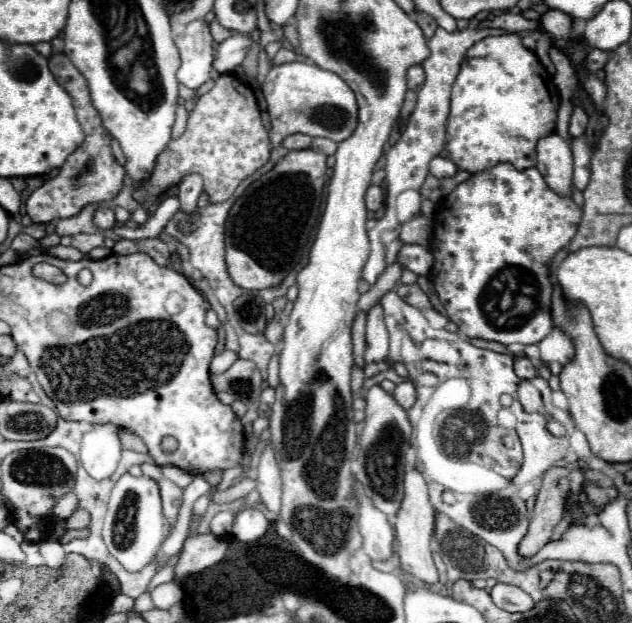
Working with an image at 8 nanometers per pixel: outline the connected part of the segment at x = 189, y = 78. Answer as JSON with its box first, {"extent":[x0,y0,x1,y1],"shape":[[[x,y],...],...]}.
{"extent":[175,21,213,89],"shape":[[[193,21],[185,27],[185,33],[175,39],[181,65],[177,81],[189,89],[201,87],[209,81],[213,61],[213,37],[205,21]]]}

